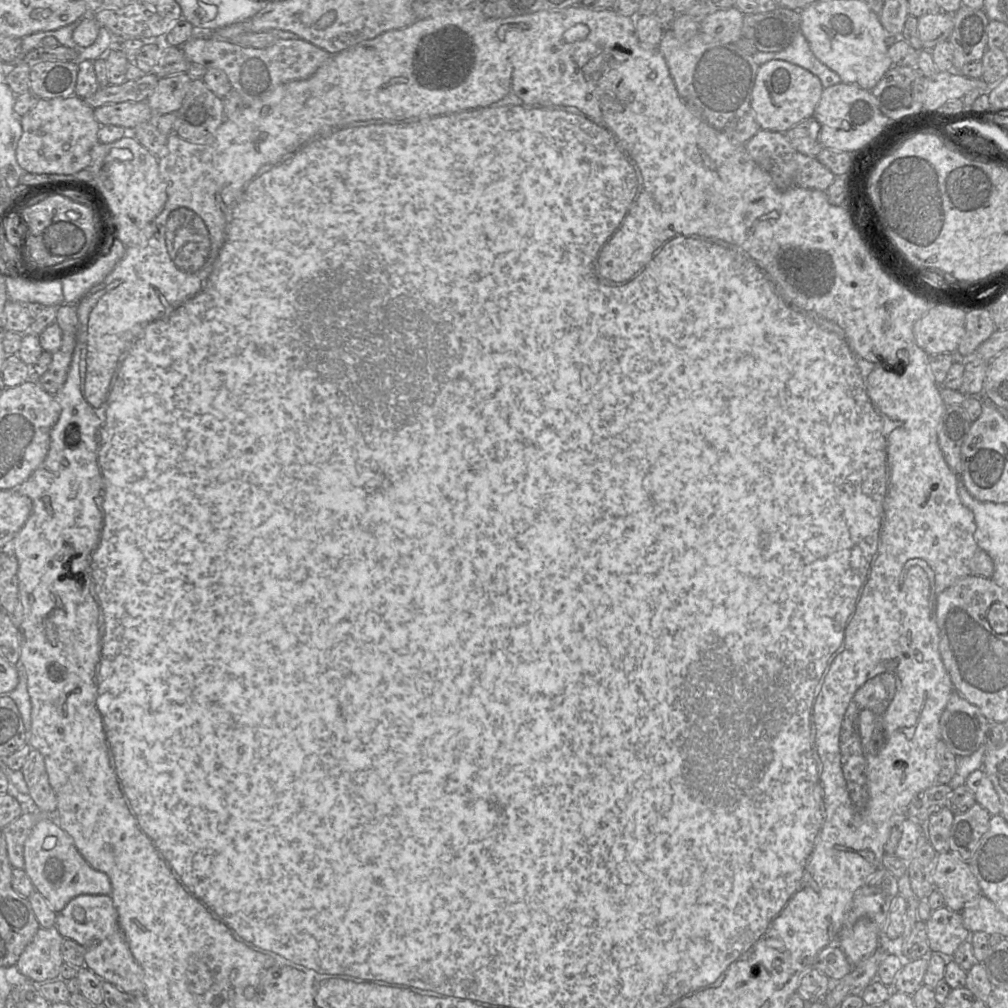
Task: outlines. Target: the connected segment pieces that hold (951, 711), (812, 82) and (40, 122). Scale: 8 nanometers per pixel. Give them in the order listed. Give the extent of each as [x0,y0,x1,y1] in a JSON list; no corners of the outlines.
[[940,690,988,757],[751,60,823,133],[16,97,100,175]]

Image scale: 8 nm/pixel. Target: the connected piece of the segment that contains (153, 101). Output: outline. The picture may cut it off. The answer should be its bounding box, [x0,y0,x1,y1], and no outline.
[146,73,190,115]

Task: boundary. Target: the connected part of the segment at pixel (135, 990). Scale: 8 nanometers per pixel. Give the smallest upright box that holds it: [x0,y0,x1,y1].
[55,895,145,997]

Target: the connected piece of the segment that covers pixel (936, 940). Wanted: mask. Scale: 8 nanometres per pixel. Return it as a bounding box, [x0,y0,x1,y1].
[925,906,970,957]

